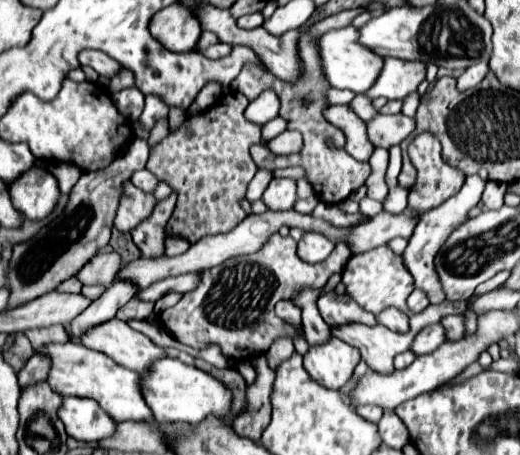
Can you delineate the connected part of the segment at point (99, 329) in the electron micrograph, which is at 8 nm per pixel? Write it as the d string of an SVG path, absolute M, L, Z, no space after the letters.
M111 319L111 321L105 321L101 325L93 325L91 329L83 331L79 337L71 335L71 331L67 329L67 335L69 335L69 341L73 343L79 343L87 349L93 349L93 351L99 351L99 353L105 353L107 357L111 357L117 365L123 365L127 369L133 369L137 373L145 373L145 369L149 367L151 361L155 359L161 359L161 357L167 357L165 355L165 349L155 345L147 335L131 329L125 321L119 321L119 319Z

